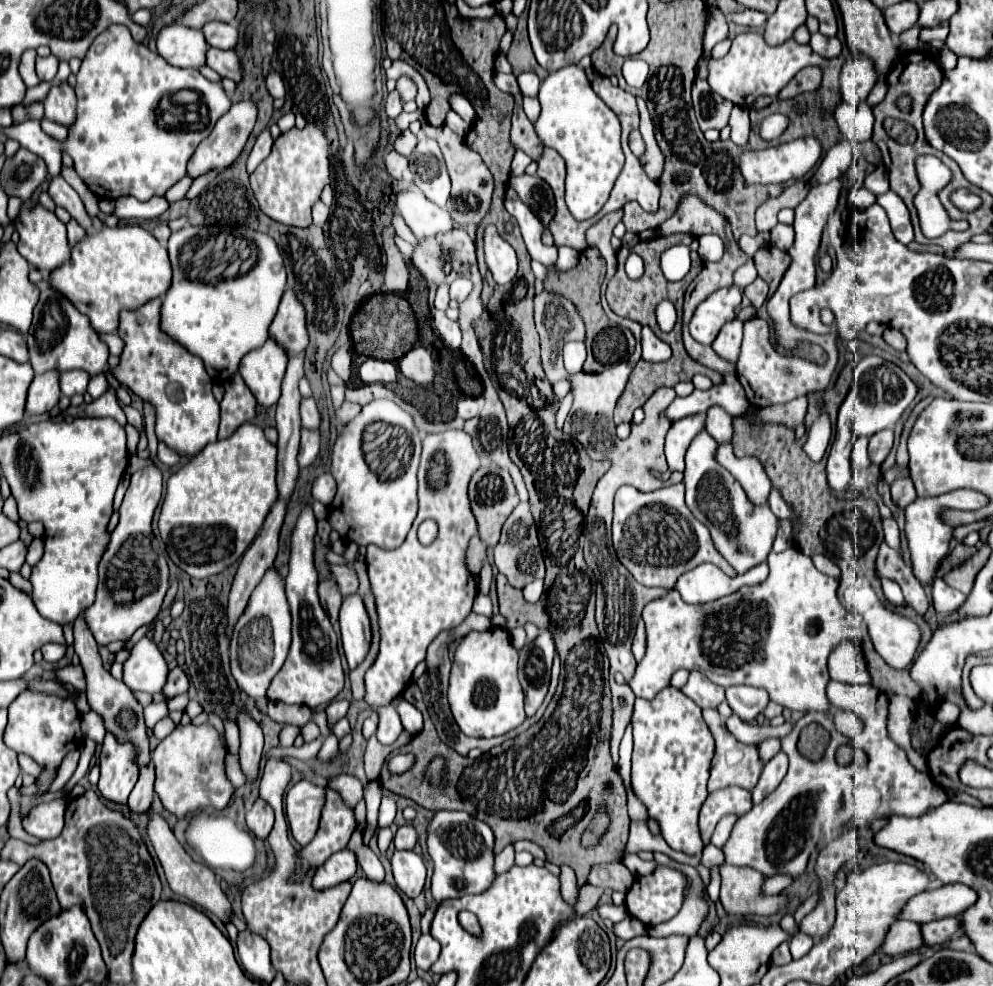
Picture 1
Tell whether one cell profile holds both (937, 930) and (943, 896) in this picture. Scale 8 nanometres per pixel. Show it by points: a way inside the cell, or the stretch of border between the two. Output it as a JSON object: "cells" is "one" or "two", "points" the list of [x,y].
{"cells":"two","points":[[920,924],[929,923],[935,921],[936,919],[943,919],[944,917],[960,916]]}

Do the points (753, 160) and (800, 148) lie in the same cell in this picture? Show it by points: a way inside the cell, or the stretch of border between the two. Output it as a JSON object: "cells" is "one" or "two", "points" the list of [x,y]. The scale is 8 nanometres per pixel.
{"cells":"one","points":[[783,168]]}

